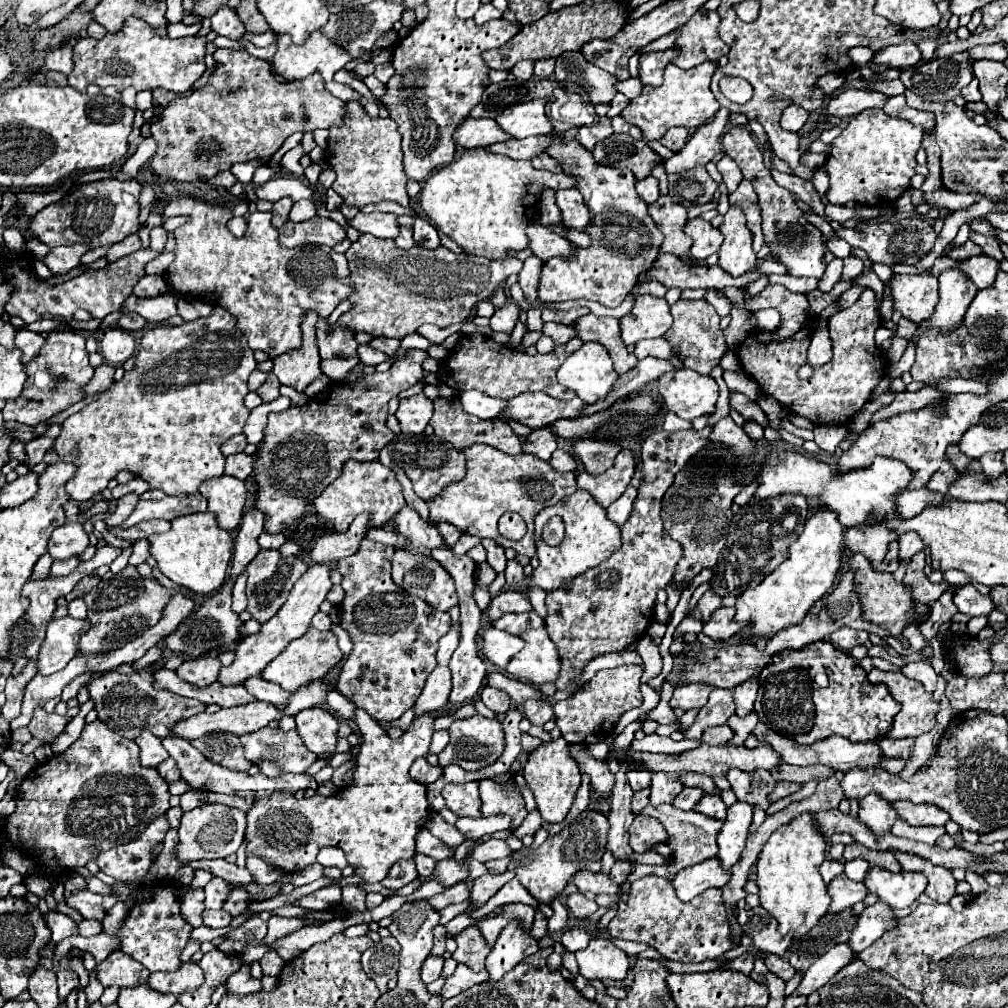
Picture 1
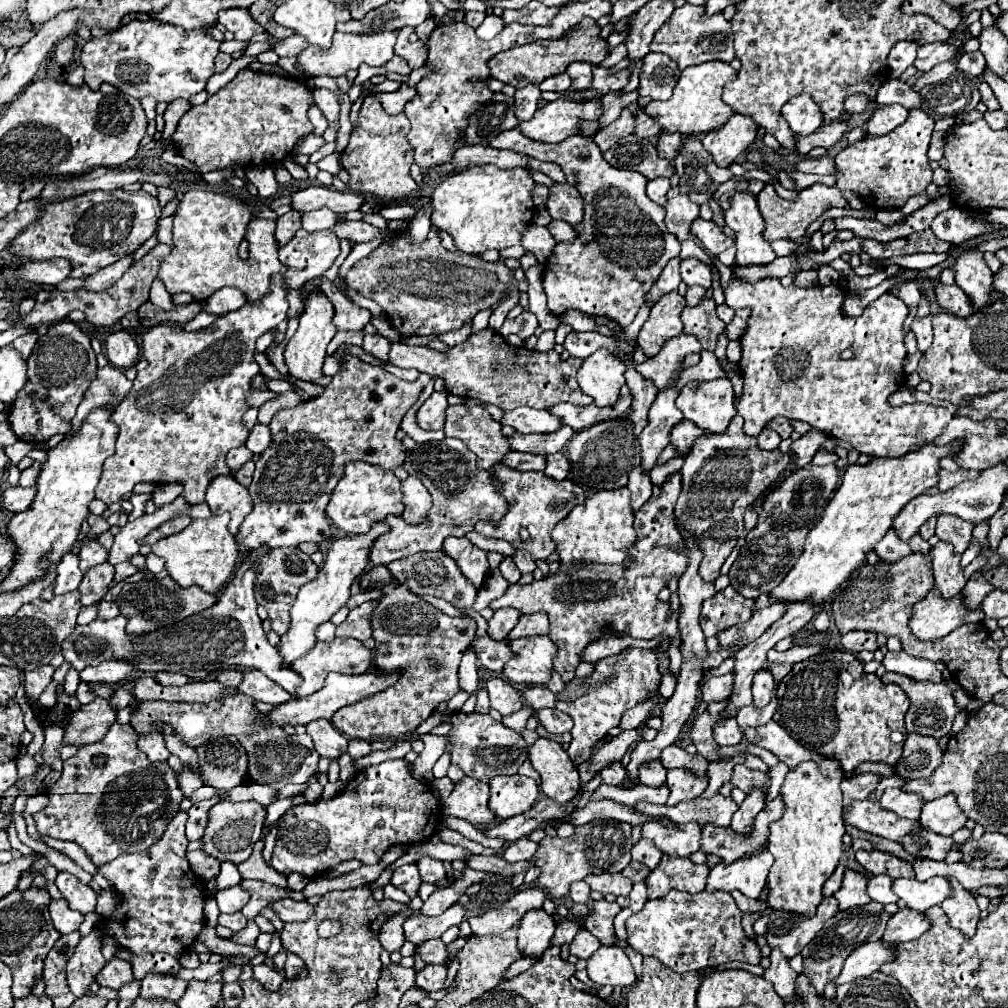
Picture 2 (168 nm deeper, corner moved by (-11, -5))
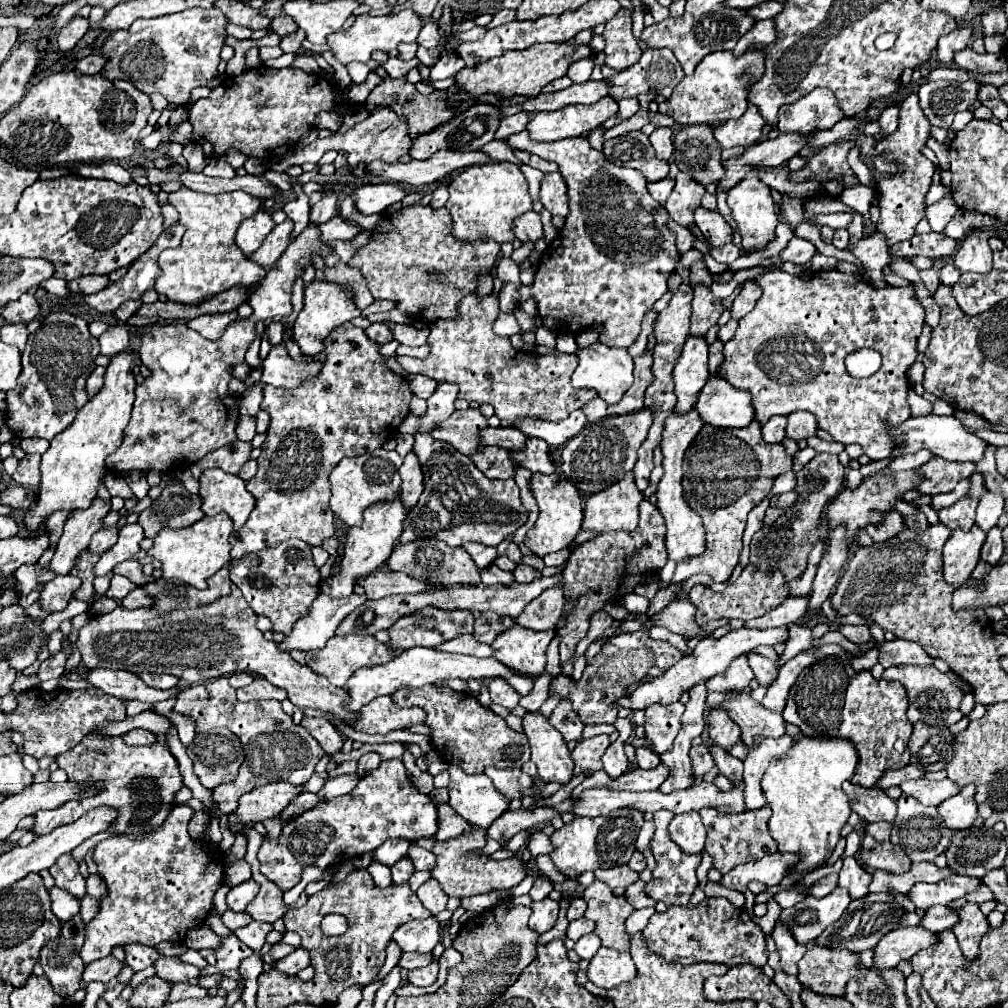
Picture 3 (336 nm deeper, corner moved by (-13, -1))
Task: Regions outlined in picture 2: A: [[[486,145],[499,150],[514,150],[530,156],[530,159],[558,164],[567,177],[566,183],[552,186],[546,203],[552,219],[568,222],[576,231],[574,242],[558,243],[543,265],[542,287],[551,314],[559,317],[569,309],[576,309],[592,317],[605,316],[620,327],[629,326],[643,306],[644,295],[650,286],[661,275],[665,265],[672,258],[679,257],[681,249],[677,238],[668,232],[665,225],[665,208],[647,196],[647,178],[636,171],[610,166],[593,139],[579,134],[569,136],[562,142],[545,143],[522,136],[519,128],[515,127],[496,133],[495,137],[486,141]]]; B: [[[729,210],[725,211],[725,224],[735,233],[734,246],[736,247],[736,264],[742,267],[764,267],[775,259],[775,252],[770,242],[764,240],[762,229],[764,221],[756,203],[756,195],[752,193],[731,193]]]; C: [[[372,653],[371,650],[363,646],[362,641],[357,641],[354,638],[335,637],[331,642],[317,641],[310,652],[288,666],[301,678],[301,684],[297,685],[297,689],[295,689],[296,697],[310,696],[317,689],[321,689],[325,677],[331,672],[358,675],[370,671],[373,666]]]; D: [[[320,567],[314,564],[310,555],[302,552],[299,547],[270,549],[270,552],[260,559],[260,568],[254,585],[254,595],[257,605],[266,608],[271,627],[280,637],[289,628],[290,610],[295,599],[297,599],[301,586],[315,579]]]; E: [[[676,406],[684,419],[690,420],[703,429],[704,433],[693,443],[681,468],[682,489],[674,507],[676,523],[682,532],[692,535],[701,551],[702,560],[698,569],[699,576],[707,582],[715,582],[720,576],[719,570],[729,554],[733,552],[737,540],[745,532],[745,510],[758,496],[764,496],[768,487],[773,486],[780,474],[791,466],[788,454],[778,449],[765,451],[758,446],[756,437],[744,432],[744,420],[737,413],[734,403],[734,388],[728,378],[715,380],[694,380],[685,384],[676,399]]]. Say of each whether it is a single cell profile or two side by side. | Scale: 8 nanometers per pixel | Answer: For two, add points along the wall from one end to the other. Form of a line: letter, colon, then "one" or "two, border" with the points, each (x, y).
A: two, border (566, 183), (570, 183), (577, 190), (584, 203), (582, 219), (576, 227)
B: one
C: one
D: one
E: two, border (738, 413), (730, 420), (723, 431), (704, 433)

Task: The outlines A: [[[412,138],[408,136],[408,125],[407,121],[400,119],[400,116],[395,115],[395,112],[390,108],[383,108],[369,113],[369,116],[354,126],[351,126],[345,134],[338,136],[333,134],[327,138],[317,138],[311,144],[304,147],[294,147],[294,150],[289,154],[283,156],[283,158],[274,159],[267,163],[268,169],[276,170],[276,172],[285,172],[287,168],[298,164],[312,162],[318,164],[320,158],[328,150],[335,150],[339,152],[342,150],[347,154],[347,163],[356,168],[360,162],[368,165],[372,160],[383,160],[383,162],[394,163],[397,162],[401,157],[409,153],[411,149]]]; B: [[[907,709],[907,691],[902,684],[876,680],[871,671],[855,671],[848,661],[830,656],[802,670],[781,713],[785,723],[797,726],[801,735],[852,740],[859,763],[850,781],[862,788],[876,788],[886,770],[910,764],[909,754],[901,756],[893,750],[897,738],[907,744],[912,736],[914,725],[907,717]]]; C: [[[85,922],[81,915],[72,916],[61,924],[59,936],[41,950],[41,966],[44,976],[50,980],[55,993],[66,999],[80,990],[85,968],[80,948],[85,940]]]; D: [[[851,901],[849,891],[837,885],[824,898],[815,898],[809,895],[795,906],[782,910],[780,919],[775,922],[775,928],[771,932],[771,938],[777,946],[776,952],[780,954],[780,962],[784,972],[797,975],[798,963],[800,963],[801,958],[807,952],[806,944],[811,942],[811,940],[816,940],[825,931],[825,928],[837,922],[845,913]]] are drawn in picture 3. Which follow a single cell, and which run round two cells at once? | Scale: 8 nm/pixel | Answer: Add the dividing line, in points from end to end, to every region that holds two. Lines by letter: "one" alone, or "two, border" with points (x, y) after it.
A: one
B: one
C: one
D: two, border (780, 918), (791, 930), (794, 939), (805, 945)

